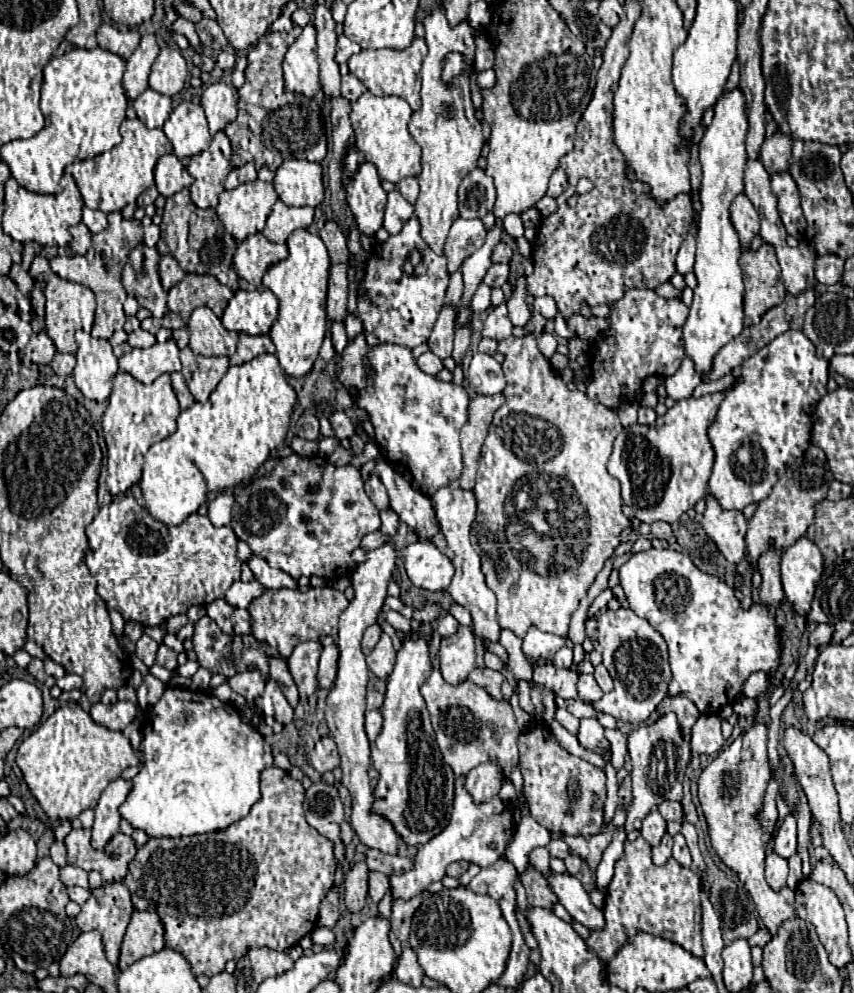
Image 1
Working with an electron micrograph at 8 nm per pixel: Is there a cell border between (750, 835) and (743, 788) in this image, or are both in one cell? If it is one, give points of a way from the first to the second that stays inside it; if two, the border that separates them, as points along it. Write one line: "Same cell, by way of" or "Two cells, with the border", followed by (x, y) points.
Same cell, by way of (748, 820)

